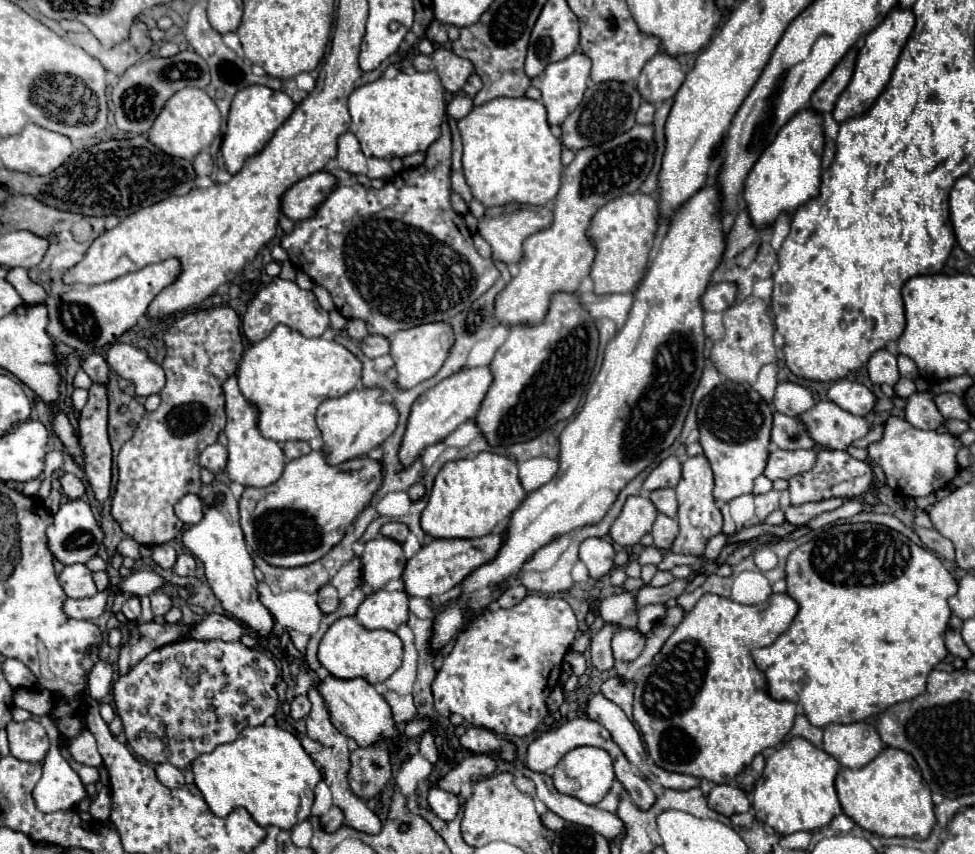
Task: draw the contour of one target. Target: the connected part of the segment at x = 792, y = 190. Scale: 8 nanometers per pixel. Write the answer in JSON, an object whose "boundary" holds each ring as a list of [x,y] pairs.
{"boundary":[[[804,108],[796,112],[780,128],[772,144],[762,152],[760,160],[752,166],[752,172],[744,184],[744,198],[748,204],[748,212],[752,224],[764,228],[774,224],[780,212],[792,212],[800,204],[818,196],[820,186],[820,158],[824,152],[824,120],[818,112]]]}

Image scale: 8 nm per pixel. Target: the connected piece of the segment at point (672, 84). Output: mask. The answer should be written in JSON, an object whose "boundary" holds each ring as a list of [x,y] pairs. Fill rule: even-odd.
{"boundary":[[[658,52],[642,68],[642,74],[638,78],[638,88],[646,102],[658,104],[672,98],[682,86],[684,78],[686,72],[682,70],[680,58],[670,56],[666,52]]]}

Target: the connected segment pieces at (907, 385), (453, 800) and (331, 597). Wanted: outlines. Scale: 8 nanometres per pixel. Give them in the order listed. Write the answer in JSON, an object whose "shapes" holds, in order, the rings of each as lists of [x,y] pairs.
{"shapes":[[[[902,376],[900,380],[898,380],[898,384],[894,386],[894,390],[896,390],[896,394],[900,396],[900,398],[908,398],[910,394],[916,394],[918,390],[916,390],[916,382],[912,380],[912,378],[906,378],[906,376]]],[[[430,788],[428,804],[434,810],[434,814],[440,816],[442,820],[454,820],[454,816],[460,810],[458,796],[456,794],[450,794],[450,792],[444,792],[440,788]]],[[[326,584],[324,588],[320,588],[318,592],[318,604],[320,604],[320,610],[324,614],[330,614],[338,608],[338,594],[336,594],[336,588],[332,588],[330,584]]]]}

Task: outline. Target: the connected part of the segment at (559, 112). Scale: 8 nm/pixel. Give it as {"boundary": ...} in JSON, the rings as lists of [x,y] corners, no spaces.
{"boundary":[[[576,50],[572,56],[548,64],[540,76],[532,78],[532,84],[542,92],[550,124],[562,124],[582,102],[590,78],[590,66],[592,60],[588,60],[584,52]]]}

